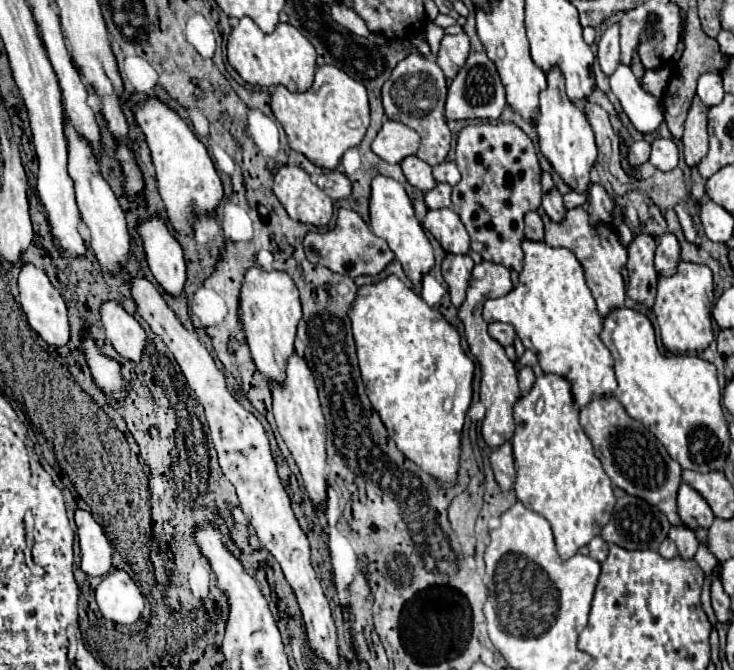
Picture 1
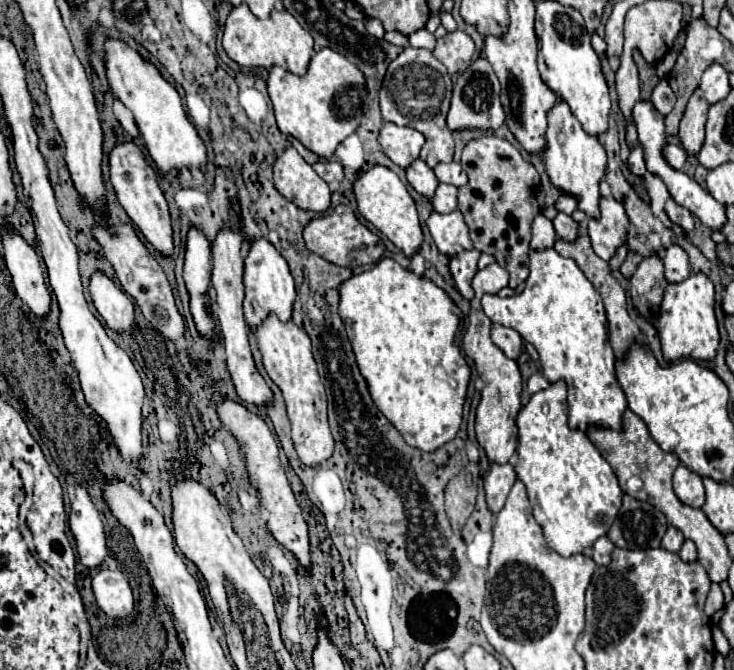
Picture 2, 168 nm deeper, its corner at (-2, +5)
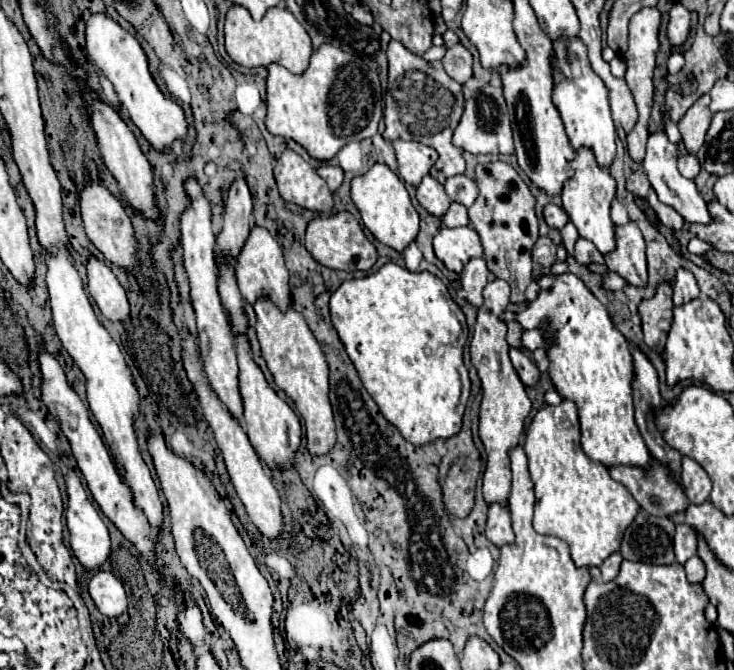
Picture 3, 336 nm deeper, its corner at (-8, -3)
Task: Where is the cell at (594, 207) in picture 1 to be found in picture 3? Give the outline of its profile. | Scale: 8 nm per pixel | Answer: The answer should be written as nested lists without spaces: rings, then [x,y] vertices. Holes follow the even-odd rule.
[[[633,221],[615,229],[617,249],[605,255],[605,265],[609,271],[621,275],[629,285],[645,287],[647,285],[647,259],[645,259],[645,241],[641,231]]]

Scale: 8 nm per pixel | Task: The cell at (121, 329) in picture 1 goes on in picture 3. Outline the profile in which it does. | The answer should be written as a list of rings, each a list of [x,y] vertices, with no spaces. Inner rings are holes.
[[[89,255],[87,259],[87,291],[101,309],[101,313],[111,321],[123,321],[129,317],[129,301],[125,289],[119,285],[113,271]]]

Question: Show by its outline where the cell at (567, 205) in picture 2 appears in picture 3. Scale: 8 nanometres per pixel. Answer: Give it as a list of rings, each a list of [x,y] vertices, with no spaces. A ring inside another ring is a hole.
[[[547,203],[543,207],[543,219],[551,229],[561,229],[569,221],[567,213],[557,203]]]

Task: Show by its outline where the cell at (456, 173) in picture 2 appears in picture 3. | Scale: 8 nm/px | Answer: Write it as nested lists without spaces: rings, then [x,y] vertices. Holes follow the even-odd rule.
[[[457,175],[457,177],[449,177],[449,181],[445,183],[445,191],[447,195],[455,201],[455,203],[461,203],[465,207],[471,207],[473,201],[477,199],[477,185],[475,181],[467,179],[465,175]]]

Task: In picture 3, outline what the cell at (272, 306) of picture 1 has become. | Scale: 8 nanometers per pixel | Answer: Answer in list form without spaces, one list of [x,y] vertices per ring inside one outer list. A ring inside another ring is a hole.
[[[253,227],[249,231],[249,237],[243,245],[243,249],[237,255],[237,263],[235,263],[235,277],[237,277],[237,285],[243,293],[243,297],[249,303],[255,303],[259,297],[269,295],[271,301],[279,307],[279,309],[287,309],[291,305],[291,293],[289,293],[289,273],[285,269],[283,263],[283,251],[281,245],[273,239],[273,235],[263,229],[263,227]]]

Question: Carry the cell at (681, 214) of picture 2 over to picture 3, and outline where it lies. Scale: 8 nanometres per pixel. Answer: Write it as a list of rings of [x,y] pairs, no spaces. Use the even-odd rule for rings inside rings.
[[[651,191],[651,193],[649,193],[647,201],[649,201],[649,205],[655,209],[655,213],[657,213],[659,221],[661,221],[665,227],[669,227],[669,229],[681,229],[681,227],[685,225],[683,217],[681,217],[673,207],[669,207],[669,205],[661,203],[661,201],[657,199],[657,193],[655,193],[655,191]]]

